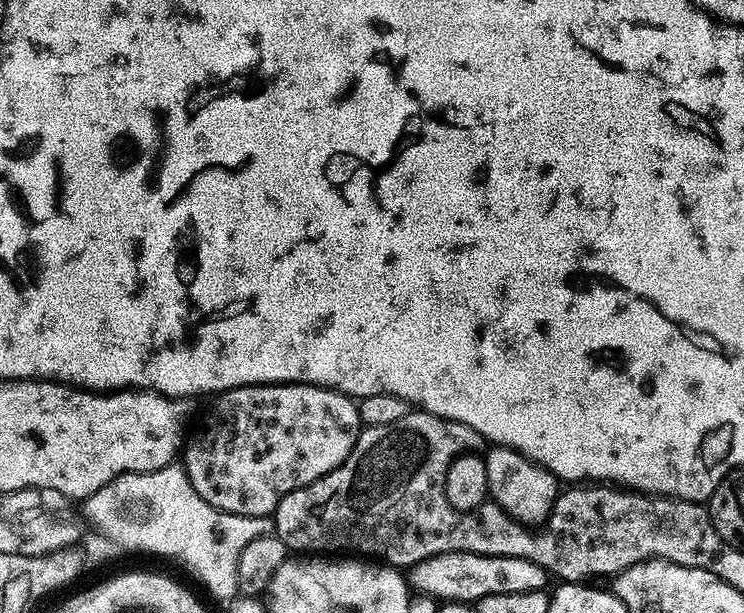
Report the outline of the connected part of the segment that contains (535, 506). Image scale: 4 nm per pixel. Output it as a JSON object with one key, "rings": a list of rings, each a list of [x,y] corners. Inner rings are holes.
{"rings":[[[492,446],[486,452],[486,482],[491,503],[506,510],[521,523],[536,524],[547,519],[556,497],[562,491],[561,481],[549,468],[536,464],[529,456],[524,456],[507,446]]]}

